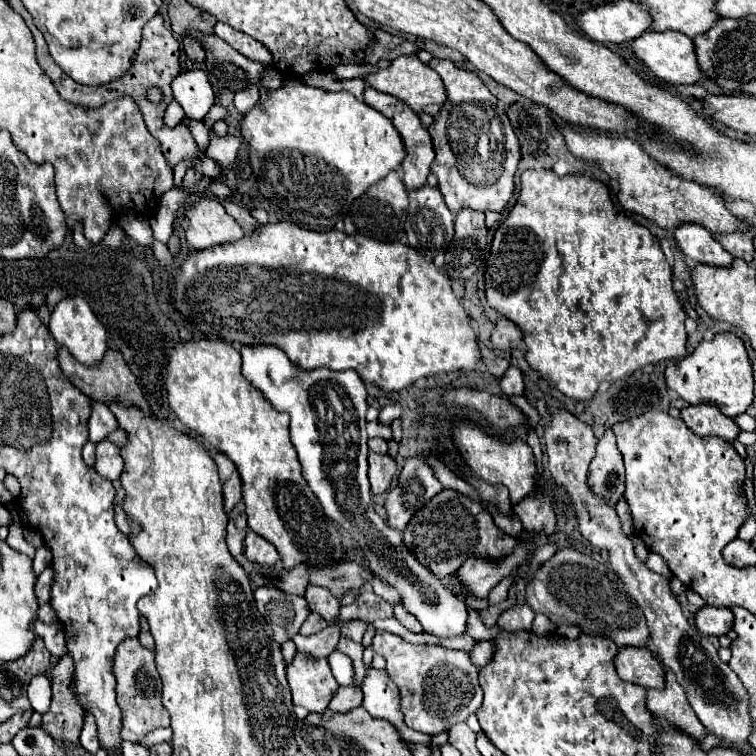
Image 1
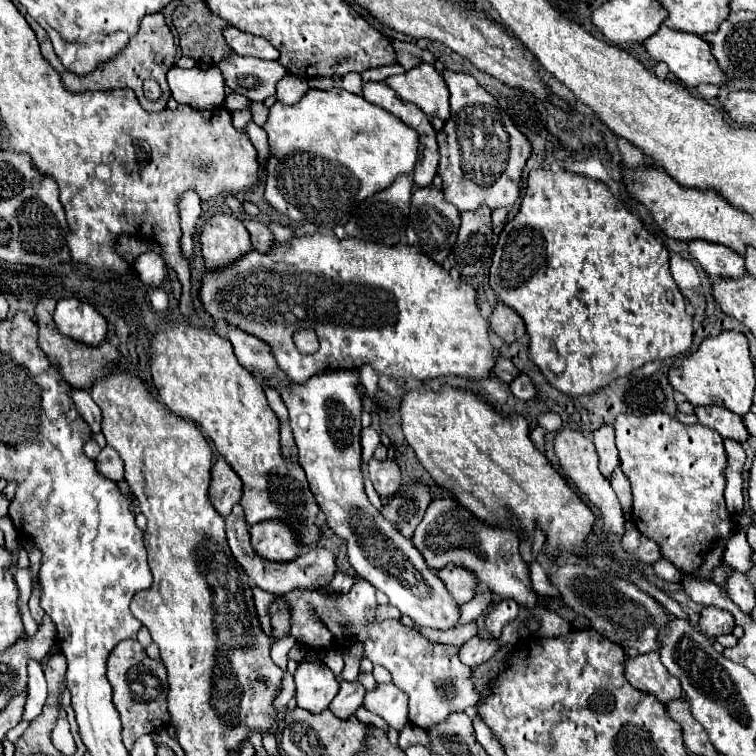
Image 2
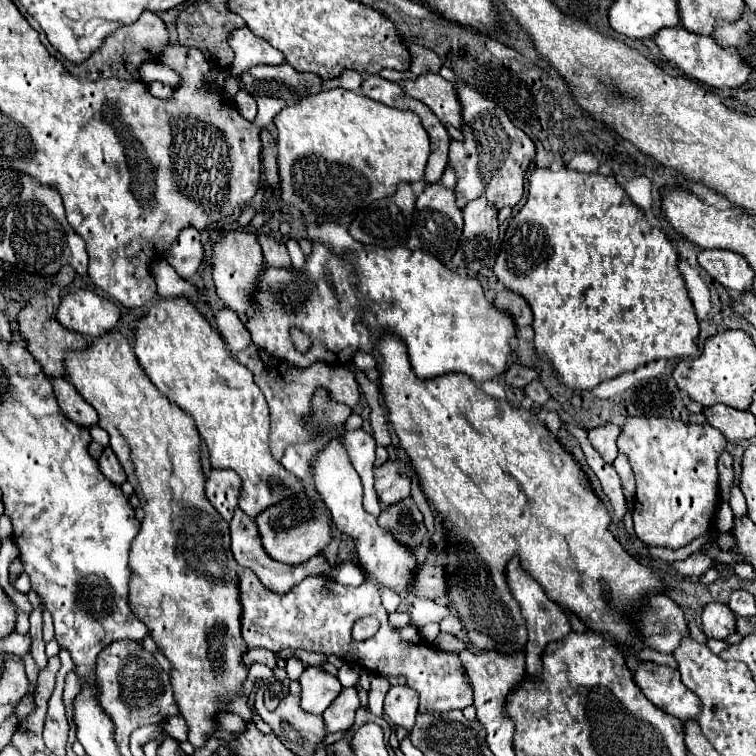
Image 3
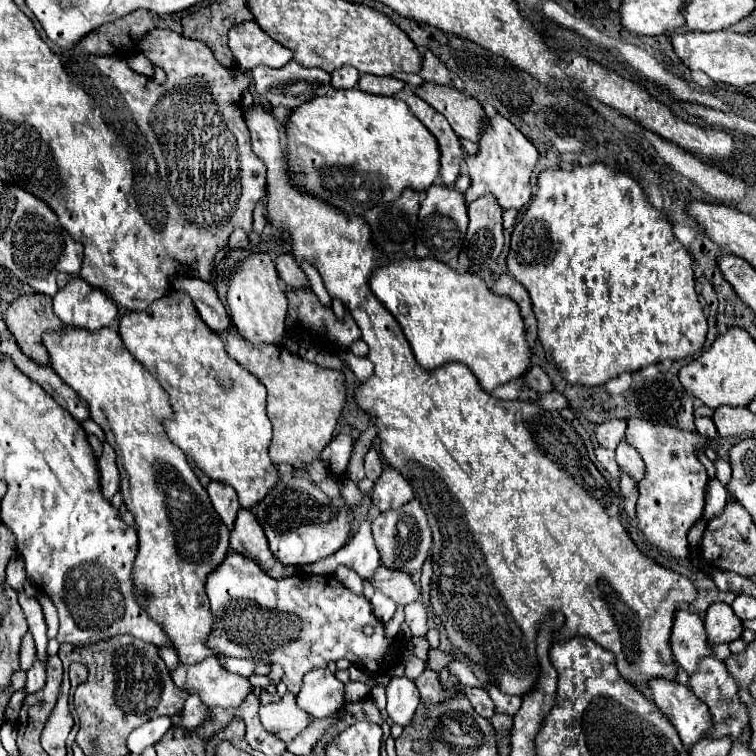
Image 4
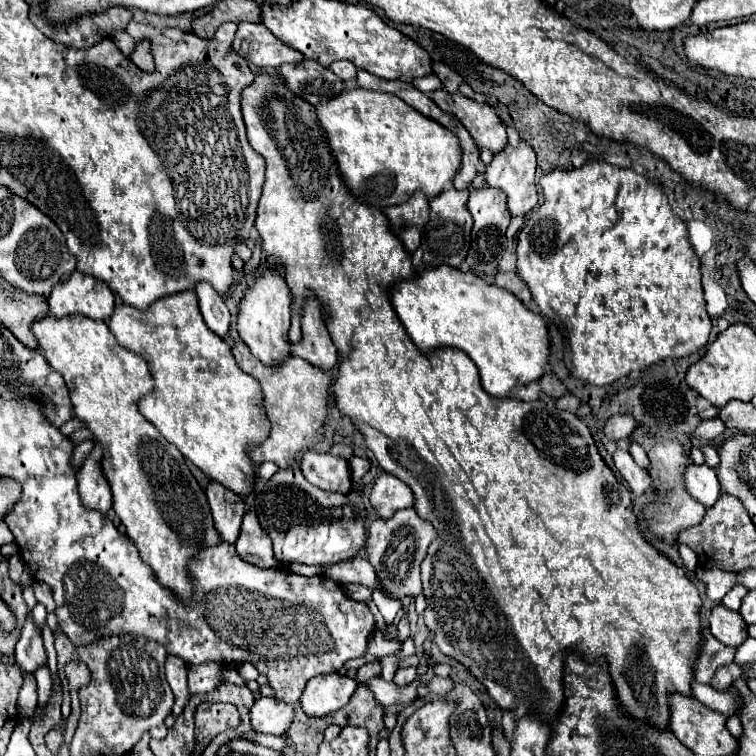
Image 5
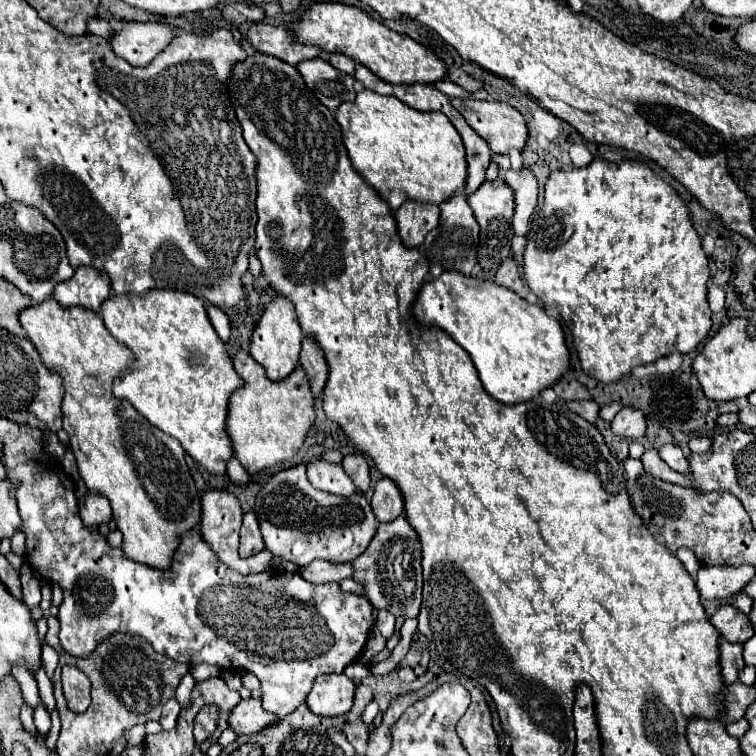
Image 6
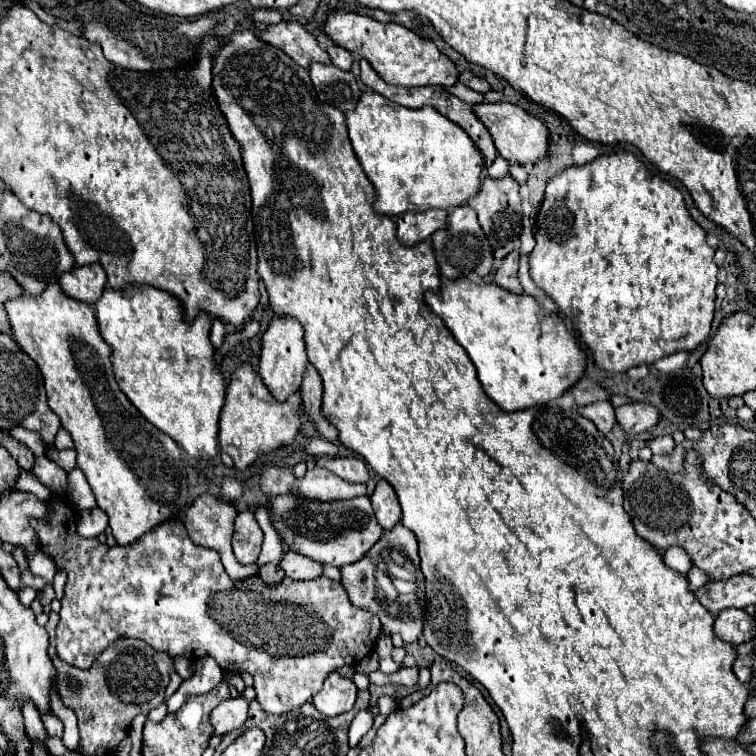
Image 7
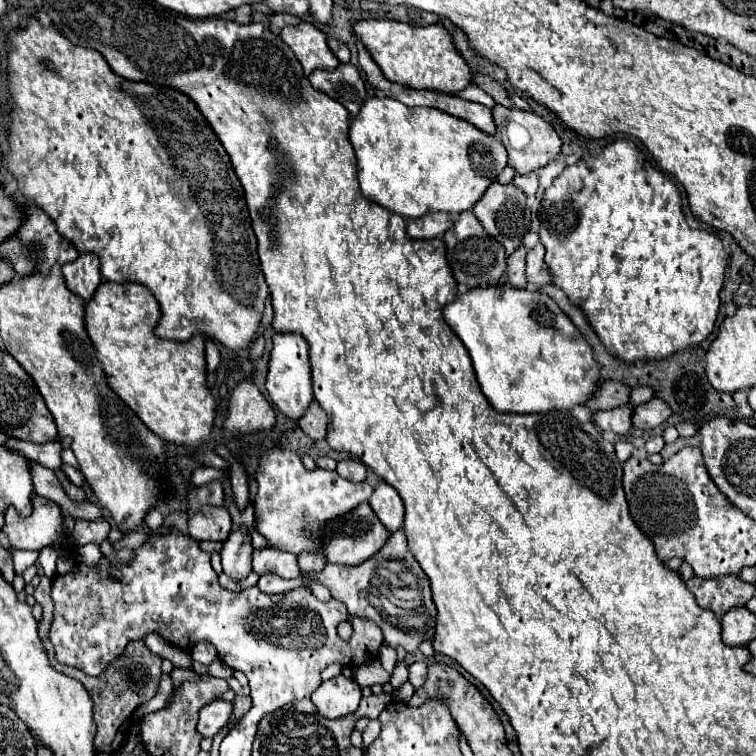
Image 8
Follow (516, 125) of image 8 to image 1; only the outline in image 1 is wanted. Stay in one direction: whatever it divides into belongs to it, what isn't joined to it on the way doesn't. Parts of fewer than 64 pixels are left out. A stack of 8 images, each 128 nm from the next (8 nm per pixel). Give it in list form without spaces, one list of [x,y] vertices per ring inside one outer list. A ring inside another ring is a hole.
[[[400,56],[386,70],[380,70],[376,74],[366,76],[366,80],[372,88],[400,98],[402,102],[406,102],[418,114],[426,112],[430,116],[436,116],[442,108],[442,102],[446,102],[446,92],[444,92],[442,78],[430,66],[420,62],[418,56]]]

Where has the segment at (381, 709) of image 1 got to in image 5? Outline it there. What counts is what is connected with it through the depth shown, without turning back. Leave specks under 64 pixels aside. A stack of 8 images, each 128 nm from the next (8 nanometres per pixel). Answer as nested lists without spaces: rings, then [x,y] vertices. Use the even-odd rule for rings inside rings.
[[[406,666],[406,668],[400,668],[400,670],[396,672],[394,682],[404,686],[404,684],[410,684],[414,678],[416,678],[416,666]]]

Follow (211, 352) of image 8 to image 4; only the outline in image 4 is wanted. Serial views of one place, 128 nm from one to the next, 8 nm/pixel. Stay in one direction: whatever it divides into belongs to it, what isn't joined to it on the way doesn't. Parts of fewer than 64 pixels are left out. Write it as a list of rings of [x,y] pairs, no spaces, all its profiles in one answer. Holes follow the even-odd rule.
[[[176,276],[174,290],[190,294],[202,320],[214,332],[224,332],[230,326],[230,316],[228,316],[224,304],[220,302],[216,288],[210,282],[204,282],[198,278],[188,278],[188,276]]]

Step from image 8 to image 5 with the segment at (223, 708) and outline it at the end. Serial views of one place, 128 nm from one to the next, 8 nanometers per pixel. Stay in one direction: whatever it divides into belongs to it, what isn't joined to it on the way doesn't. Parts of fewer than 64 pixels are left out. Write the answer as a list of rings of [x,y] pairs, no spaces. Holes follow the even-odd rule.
[[[258,698],[250,708],[250,724],[254,732],[284,736],[290,728],[290,720],[294,716],[294,708],[284,702],[276,702],[274,698]]]

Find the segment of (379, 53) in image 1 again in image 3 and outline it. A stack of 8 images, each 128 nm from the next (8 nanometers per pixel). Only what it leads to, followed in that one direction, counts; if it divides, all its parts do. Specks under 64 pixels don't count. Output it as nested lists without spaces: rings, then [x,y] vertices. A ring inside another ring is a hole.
[[[410,44],[408,50],[412,54],[412,66],[410,66],[410,70],[416,76],[422,76],[422,74],[438,74],[440,72],[442,60],[432,50],[428,50],[424,46],[416,46],[416,44]]]

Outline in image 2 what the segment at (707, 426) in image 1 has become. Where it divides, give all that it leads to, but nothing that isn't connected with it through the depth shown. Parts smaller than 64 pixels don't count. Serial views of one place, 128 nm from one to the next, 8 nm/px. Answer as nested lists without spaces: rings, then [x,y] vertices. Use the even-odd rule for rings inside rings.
[[[700,406],[694,410],[698,416],[698,424],[714,428],[720,432],[722,438],[732,438],[736,442],[744,442],[750,438],[748,428],[744,426],[742,416],[730,412],[728,408],[722,406]]]

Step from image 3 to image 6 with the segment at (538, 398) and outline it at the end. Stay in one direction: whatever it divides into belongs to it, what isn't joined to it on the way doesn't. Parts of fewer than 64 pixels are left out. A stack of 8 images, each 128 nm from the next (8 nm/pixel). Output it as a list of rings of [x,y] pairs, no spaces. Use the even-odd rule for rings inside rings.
[[[580,400],[580,402],[566,402],[566,406],[582,416],[584,420],[588,420],[590,424],[594,424],[598,418],[600,418],[600,406],[594,402],[594,400]]]

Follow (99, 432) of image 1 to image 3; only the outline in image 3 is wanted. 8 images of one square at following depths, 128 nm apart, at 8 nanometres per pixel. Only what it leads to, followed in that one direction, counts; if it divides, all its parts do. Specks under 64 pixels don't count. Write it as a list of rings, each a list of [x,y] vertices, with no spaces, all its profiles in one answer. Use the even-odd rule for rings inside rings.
[[[52,378],[52,388],[54,388],[54,396],[58,400],[60,410],[72,422],[78,422],[80,426],[86,426],[86,428],[98,422],[96,410],[74,390],[72,384],[68,384],[68,380],[64,380],[64,378]]]

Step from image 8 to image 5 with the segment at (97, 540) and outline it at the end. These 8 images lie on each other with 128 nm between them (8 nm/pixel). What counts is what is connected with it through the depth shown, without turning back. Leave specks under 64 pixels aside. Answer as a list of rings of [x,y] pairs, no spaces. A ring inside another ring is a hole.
[[[96,446],[92,454],[84,460],[76,478],[78,478],[82,506],[86,506],[88,510],[106,514],[112,508],[112,496],[110,496],[110,486],[102,476],[98,462],[100,462],[100,448]]]

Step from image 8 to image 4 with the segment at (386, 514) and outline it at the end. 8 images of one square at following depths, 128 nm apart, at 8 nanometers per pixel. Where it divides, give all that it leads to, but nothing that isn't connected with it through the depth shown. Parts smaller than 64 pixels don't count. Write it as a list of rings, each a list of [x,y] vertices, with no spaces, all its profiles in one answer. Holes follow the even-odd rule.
[[[386,468],[380,478],[374,484],[372,490],[372,504],[380,510],[396,510],[402,508],[404,504],[408,504],[414,498],[412,486],[406,482],[406,478],[402,478],[396,470]]]

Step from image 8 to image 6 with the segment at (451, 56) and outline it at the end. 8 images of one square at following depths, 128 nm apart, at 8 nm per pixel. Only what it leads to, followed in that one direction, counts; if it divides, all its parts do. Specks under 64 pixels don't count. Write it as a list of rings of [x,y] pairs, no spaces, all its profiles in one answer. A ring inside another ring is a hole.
[[[318,2],[308,8],[298,28],[290,28],[294,30],[298,42],[320,46],[324,52],[346,54],[352,60],[368,66],[376,76],[390,84],[436,84],[448,76],[446,64],[432,50],[414,42],[406,34],[398,34],[386,28],[356,6],[346,6],[340,2]]]

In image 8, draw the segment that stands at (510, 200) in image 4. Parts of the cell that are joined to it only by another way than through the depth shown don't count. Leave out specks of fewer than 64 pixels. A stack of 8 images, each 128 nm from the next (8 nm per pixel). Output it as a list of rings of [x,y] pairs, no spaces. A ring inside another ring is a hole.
[[[540,243],[534,246],[532,250],[528,250],[528,256],[526,256],[526,276],[528,276],[528,282],[534,284],[538,290],[542,286],[552,284],[550,272],[546,272],[546,266],[544,266],[544,246]]]

